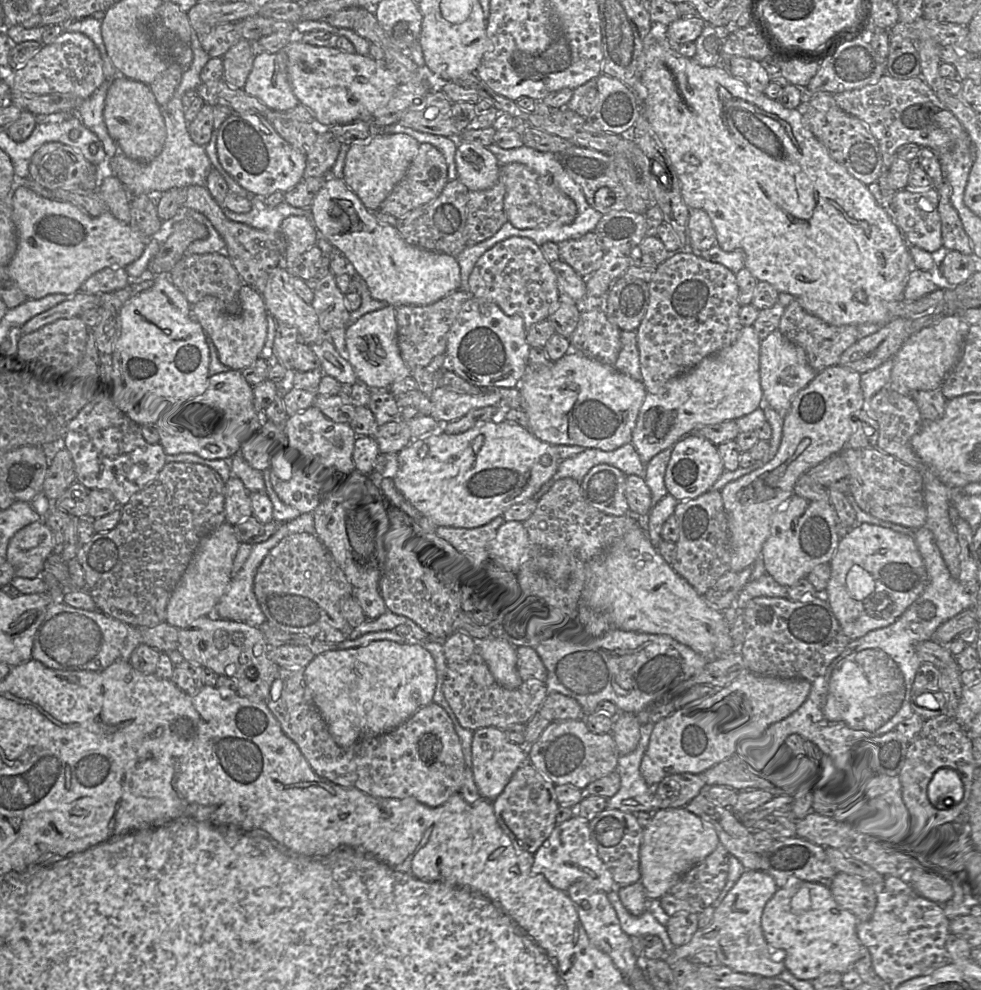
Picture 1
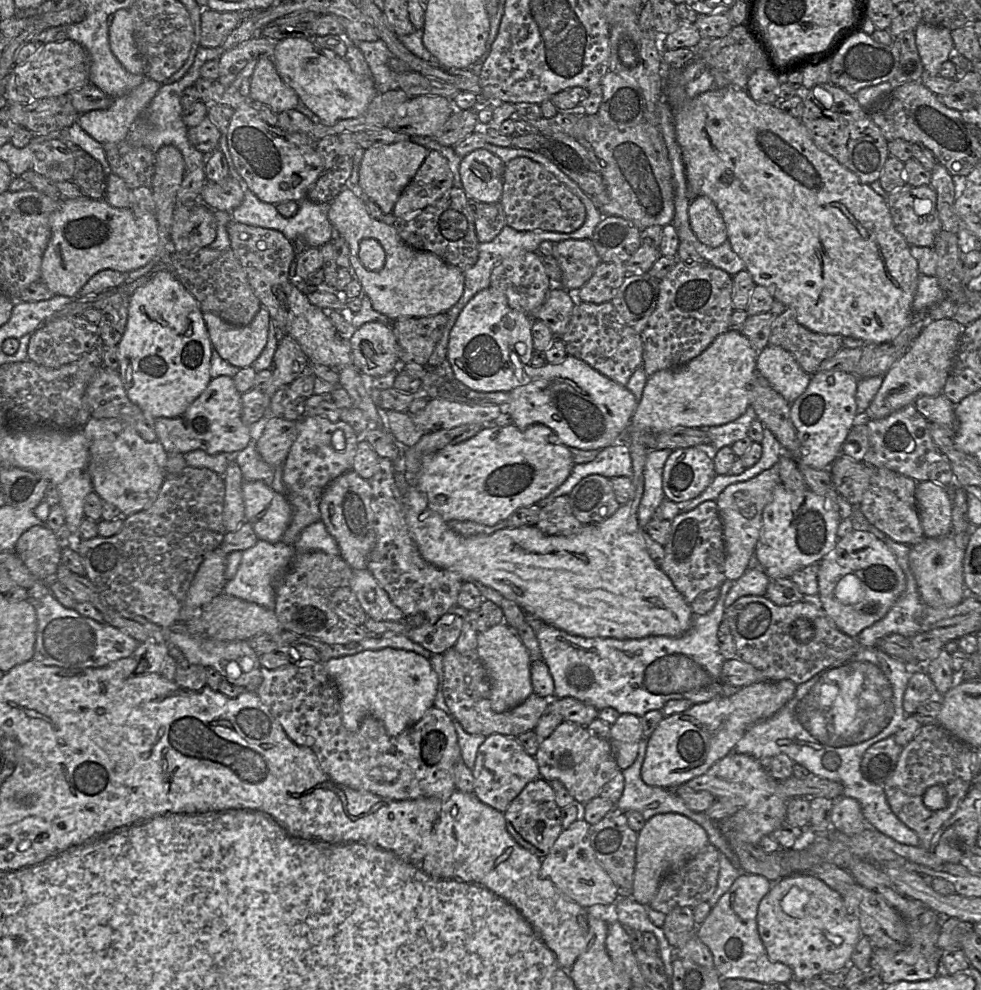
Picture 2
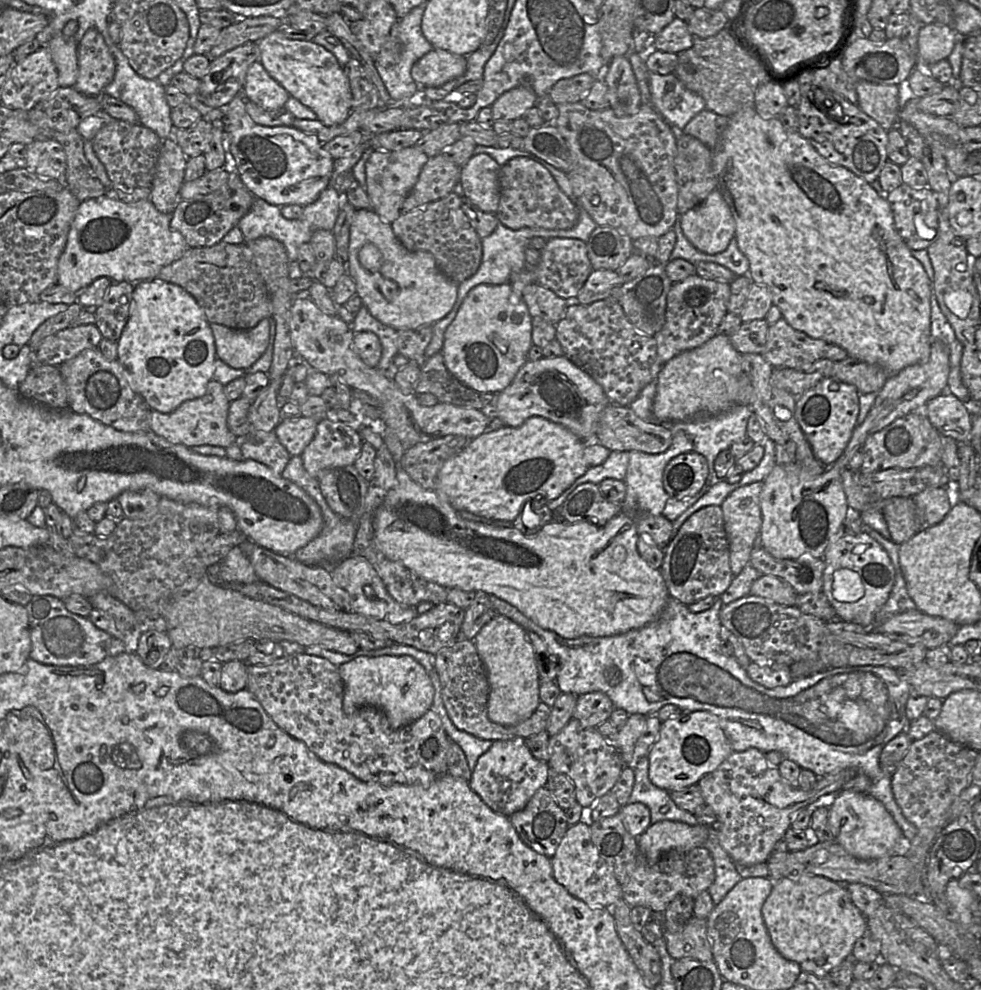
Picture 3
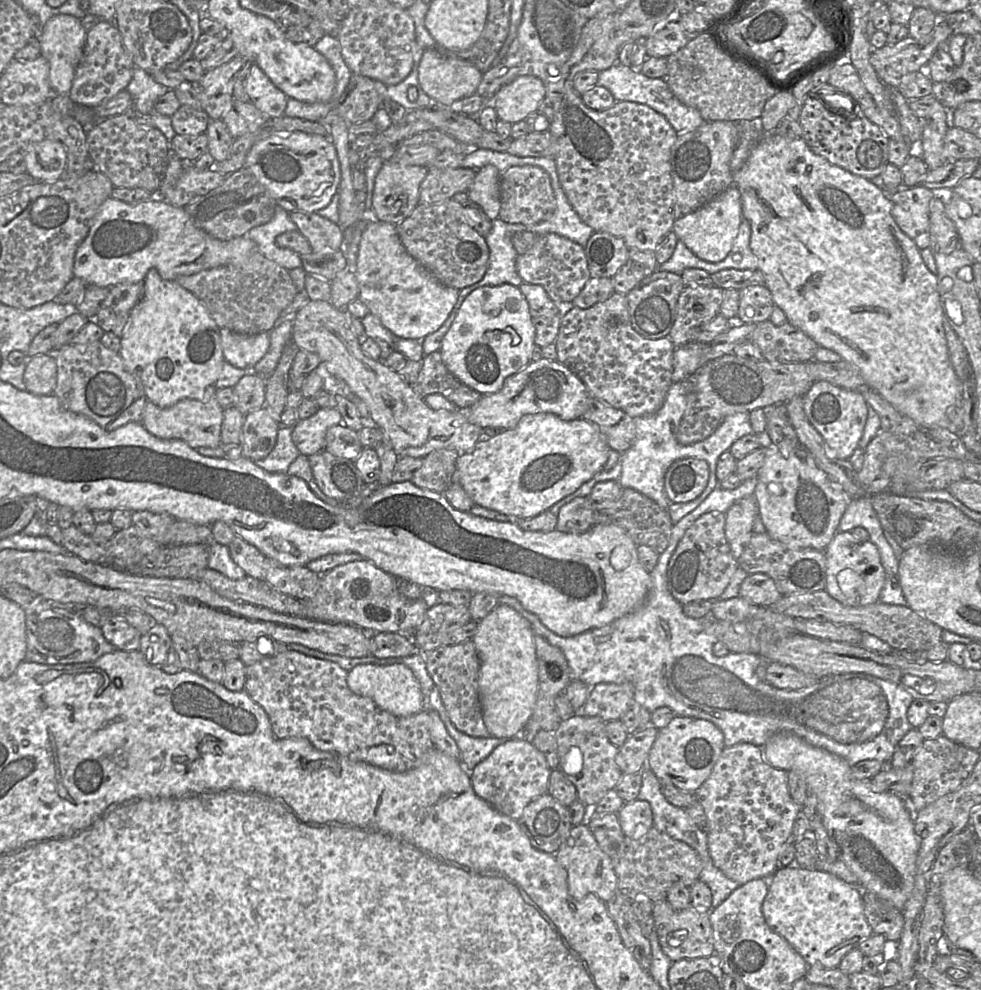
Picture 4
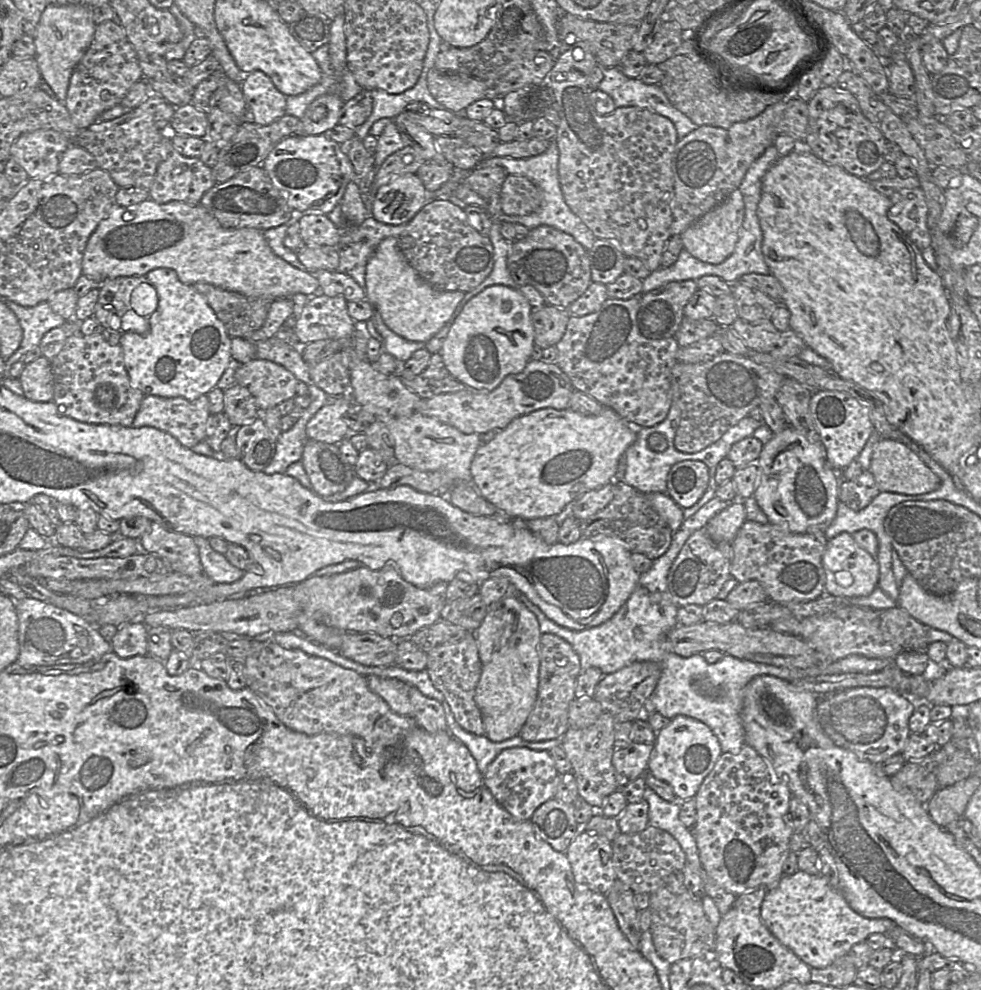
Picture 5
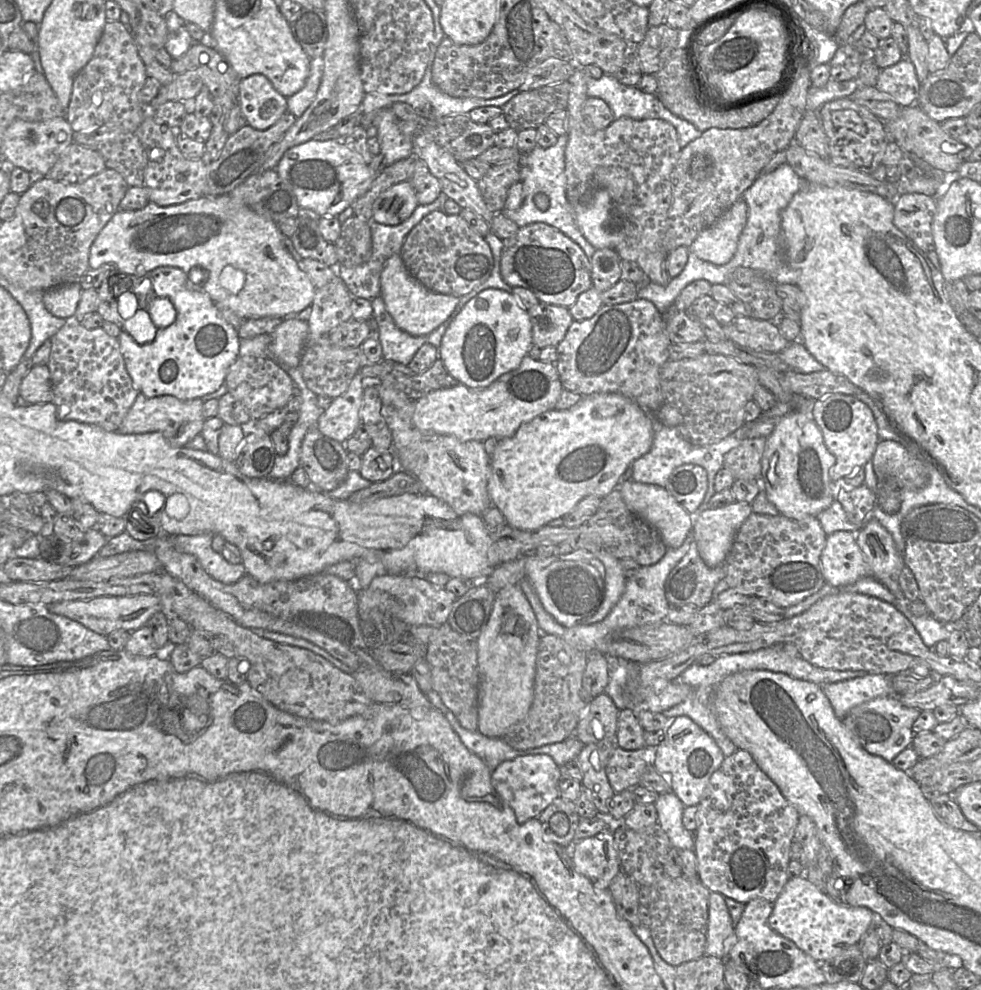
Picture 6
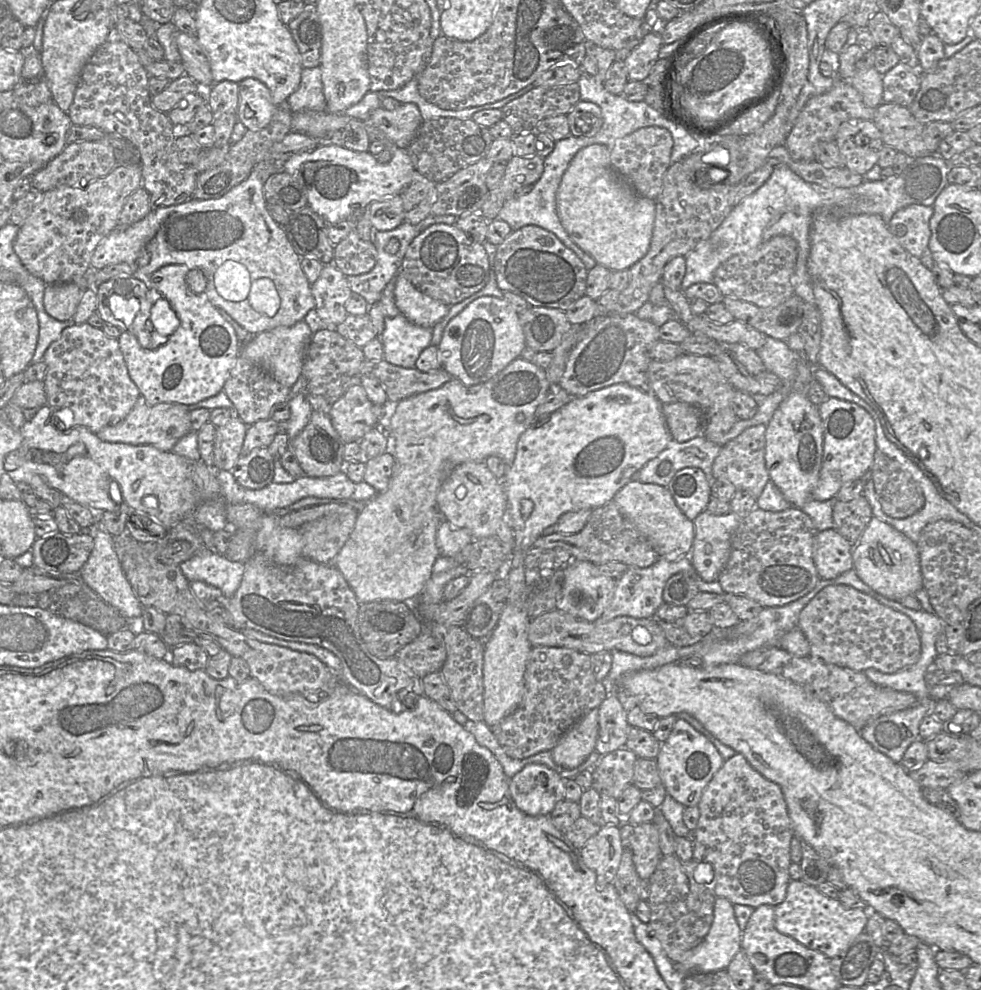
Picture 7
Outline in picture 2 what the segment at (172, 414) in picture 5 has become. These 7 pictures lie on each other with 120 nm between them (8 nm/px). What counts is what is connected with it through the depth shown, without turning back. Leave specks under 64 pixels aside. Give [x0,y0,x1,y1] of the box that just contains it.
[155,376,252,460]

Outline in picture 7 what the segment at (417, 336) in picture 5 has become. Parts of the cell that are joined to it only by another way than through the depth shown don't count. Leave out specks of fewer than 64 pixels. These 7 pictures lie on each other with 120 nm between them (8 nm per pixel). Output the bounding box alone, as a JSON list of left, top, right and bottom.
[394,273,450,328]

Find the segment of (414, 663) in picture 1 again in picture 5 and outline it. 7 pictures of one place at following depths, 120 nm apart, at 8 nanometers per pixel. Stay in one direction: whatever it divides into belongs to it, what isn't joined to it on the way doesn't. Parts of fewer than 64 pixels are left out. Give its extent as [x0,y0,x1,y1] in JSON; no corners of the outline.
[367,675,413,716]

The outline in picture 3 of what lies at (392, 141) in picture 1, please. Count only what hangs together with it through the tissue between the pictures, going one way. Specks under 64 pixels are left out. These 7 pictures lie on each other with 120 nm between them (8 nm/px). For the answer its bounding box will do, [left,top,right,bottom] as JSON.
[365,146,428,223]

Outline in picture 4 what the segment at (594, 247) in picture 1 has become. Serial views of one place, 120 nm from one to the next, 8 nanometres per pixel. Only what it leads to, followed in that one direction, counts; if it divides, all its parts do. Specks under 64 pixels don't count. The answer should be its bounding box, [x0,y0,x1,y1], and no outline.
[516,233,591,305]

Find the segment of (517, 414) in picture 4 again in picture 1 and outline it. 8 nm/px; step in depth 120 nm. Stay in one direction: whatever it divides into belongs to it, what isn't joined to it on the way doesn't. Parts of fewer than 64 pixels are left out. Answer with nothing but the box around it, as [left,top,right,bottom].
[516,351,647,451]

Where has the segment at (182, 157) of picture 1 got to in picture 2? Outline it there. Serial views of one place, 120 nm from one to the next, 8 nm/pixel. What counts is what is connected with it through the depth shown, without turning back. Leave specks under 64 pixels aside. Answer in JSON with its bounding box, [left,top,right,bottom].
[125,46,224,171]

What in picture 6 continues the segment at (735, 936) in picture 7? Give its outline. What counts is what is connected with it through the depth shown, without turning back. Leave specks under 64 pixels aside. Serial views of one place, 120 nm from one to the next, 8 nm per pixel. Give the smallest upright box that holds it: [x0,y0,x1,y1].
[705,892,735,960]

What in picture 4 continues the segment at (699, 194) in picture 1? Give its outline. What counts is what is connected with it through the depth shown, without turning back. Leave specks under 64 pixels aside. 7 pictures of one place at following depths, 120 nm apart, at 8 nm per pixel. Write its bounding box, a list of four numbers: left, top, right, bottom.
[733,133,962,429]

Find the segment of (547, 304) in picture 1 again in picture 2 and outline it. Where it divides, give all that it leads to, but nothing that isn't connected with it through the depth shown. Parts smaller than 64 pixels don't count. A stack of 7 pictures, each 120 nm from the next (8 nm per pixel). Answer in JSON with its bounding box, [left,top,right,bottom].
[489,252,551,316]

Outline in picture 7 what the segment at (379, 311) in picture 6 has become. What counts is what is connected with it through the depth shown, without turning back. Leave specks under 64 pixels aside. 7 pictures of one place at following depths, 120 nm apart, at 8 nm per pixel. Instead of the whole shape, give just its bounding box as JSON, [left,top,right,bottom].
[379,279,432,368]

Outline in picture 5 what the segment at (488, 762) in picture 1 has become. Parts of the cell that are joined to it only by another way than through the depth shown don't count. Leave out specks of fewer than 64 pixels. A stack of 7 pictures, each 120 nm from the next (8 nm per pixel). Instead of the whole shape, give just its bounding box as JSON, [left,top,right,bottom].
[483,747,558,820]

